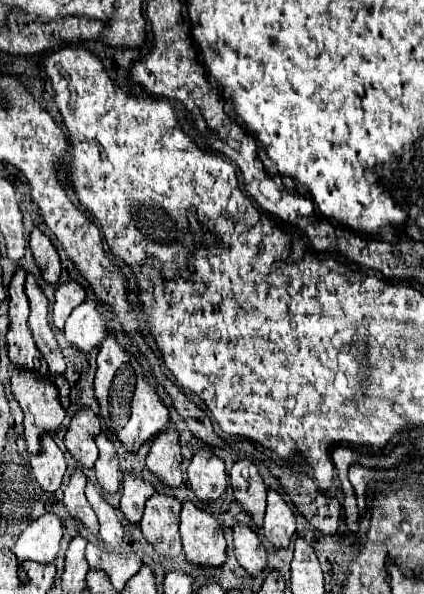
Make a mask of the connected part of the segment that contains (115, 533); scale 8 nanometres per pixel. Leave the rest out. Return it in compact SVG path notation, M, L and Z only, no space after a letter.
M91 481L87 483L85 495L87 495L87 501L91 503L97 519L99 519L99 537L101 537L101 541L109 549L119 551L121 543L123 543L123 535L125 535L125 529L119 521L119 513L105 501L105 497L101 495L101 491L95 483L91 483Z

